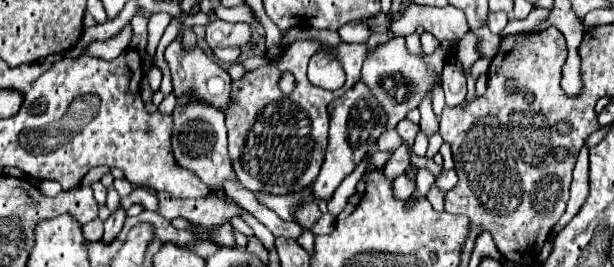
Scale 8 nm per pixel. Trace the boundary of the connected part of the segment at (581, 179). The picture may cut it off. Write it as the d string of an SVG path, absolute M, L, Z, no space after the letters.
M583 148L579 152L579 160L575 164L573 182L571 182L571 198L569 198L567 210L553 227L554 233L562 230L575 217L575 214L581 210L581 206L585 204L587 196L589 196L589 150Z

